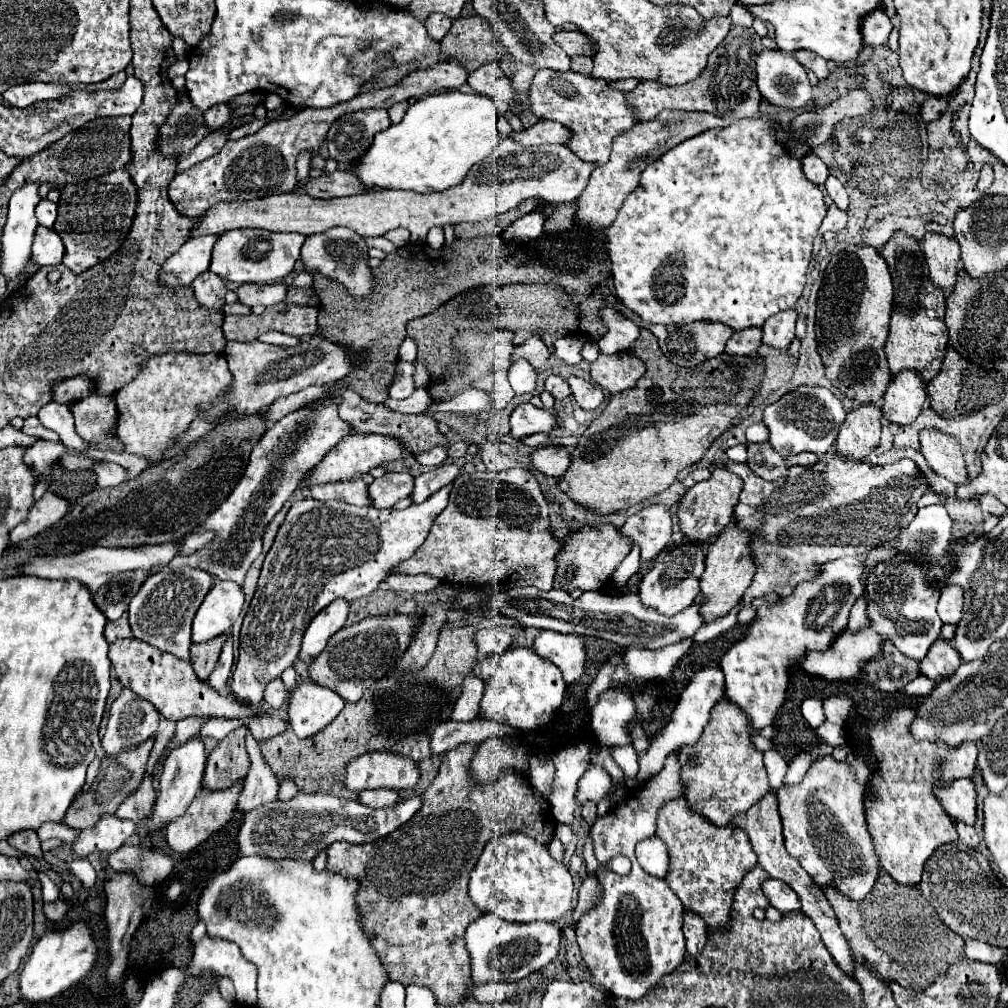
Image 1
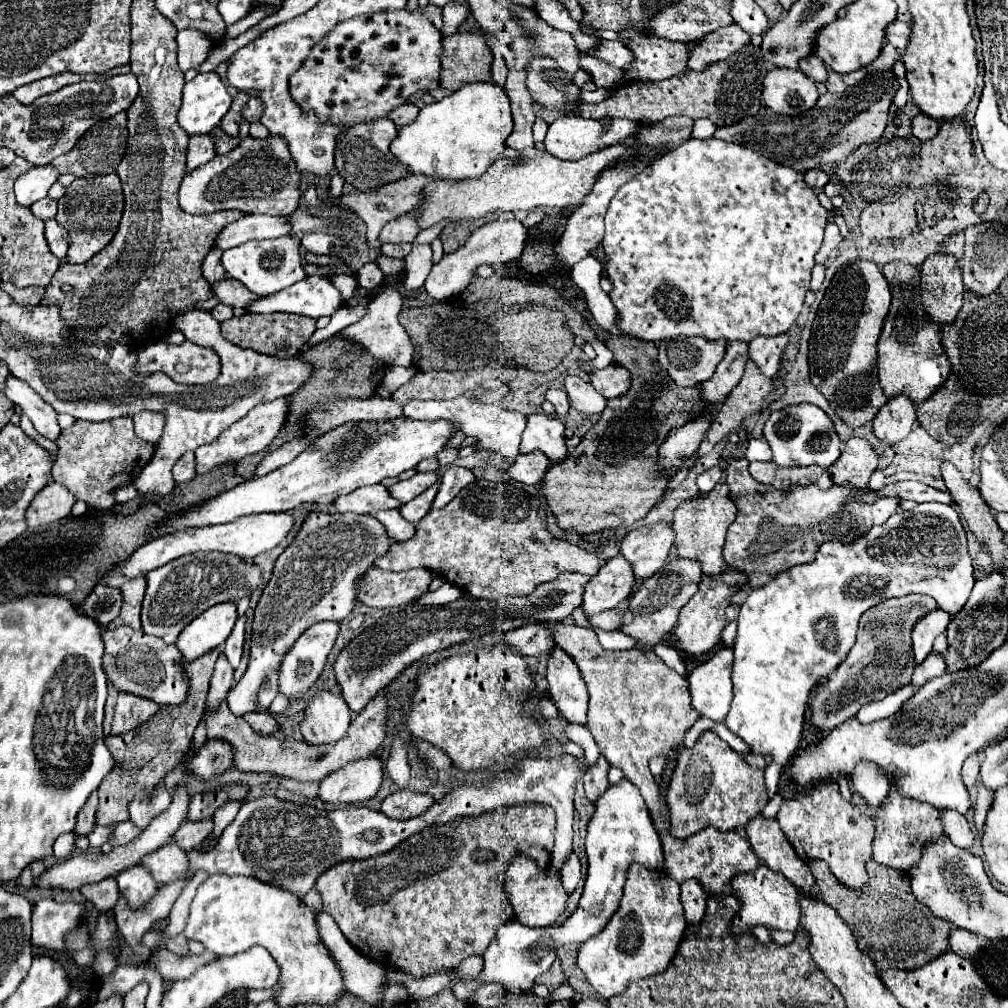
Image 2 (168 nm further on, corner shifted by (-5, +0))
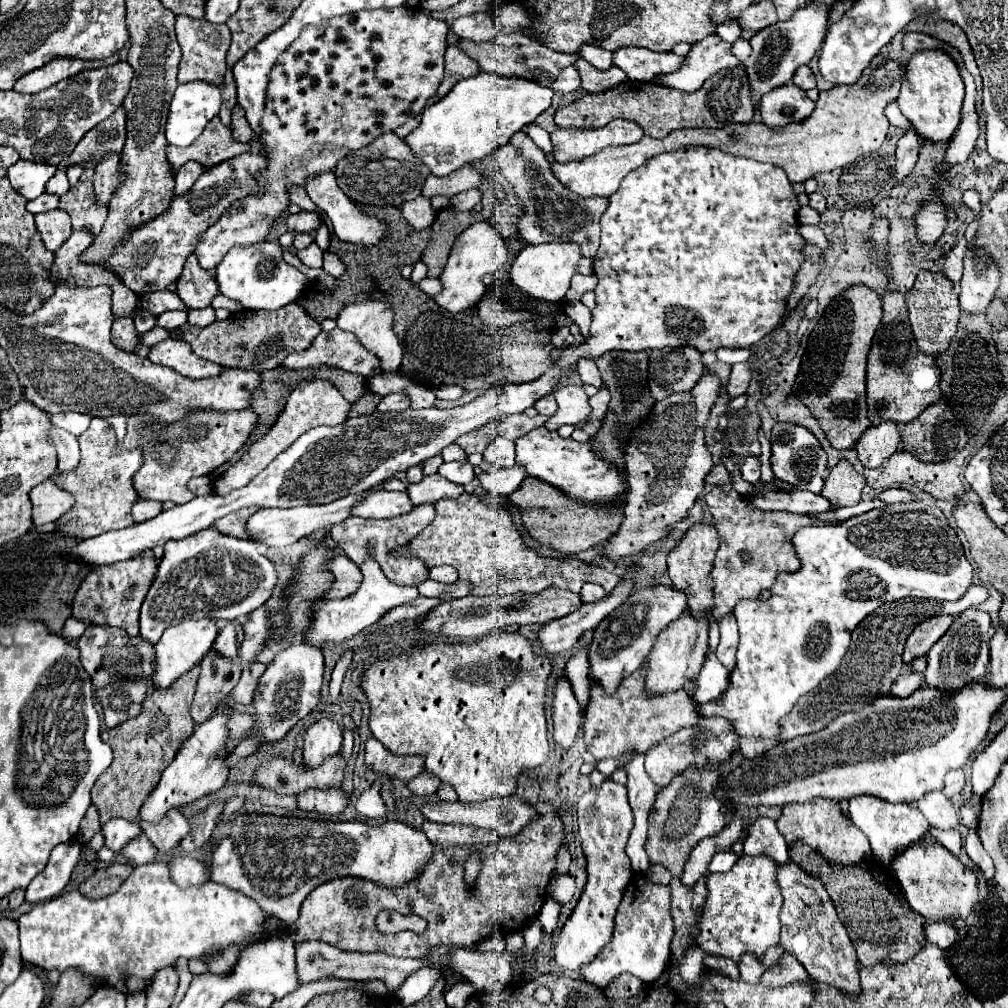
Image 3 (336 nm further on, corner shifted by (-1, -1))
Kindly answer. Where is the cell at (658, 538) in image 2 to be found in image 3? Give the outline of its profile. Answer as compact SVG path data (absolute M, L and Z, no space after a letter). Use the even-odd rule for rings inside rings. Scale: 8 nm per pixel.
M633 572L627 574L627 578L621 580L621 584L607 594L605 598L593 602L593 604L583 604L575 612L549 622L539 630L539 642L547 654L559 654L571 650L579 636L587 630L593 630L607 614L611 614L633 590Z

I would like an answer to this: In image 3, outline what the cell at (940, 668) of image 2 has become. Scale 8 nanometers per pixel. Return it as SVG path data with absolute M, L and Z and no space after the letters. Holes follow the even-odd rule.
M909 672L909 674L901 674L899 680L895 680L895 684L891 686L891 696L897 696L897 698L907 698L911 696L919 686L923 684L923 676L921 674L915 674L915 672Z

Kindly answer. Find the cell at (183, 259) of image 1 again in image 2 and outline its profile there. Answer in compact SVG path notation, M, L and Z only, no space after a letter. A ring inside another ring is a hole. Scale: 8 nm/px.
M245 215L239 221L227 225L215 239L213 247L217 249L231 249L251 239L269 239L269 237L283 237L289 235L291 225L283 217L271 215Z

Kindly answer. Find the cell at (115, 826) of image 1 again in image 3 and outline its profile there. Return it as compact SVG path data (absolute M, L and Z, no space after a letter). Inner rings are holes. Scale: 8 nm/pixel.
M141 836L133 842L129 842L123 852L121 852L129 862L141 866L141 864L151 864L157 860L157 848L149 842L147 836Z

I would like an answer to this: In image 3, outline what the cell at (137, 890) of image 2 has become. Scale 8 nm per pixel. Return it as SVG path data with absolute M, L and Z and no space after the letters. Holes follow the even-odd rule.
M165 862L147 864L143 868L135 868L133 874L121 884L119 892L93 900L81 894L79 890L65 892L49 902L35 904L31 912L19 918L19 940L21 940L21 958L25 964L41 966L47 972L67 968L75 968L85 978L99 986L113 986L115 990L125 994L145 992L153 982L155 974L163 968L175 966L179 958L191 960L213 948L227 948L237 944L239 940L259 938L259 936L275 936L279 930L279 922L275 918L267 918L267 914L251 900L247 900L241 892L231 892L231 888L207 882L197 888L179 888L171 882L169 868Z

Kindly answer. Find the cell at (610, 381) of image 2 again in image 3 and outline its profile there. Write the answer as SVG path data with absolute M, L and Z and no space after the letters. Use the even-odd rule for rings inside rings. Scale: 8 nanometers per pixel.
M601 388L595 396L591 396L591 398L589 398L589 404L591 404L591 414L589 414L589 418L587 418L585 422L575 424L575 428L581 428L583 424L587 424L587 422L591 422L591 420L603 420L605 412L607 412L607 404L609 404L609 392L607 392L607 388Z

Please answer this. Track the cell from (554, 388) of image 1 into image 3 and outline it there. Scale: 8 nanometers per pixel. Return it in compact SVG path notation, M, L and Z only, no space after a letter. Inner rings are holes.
M545 396L545 398L541 398L541 400L535 402L535 410L539 414L545 414L545 416L553 416L555 414L555 408L557 408L557 404L555 404L555 398L553 396Z

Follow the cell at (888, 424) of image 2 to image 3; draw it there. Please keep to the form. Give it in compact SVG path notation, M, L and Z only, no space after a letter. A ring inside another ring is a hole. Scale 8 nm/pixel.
M883 422L875 428L867 428L861 440L855 444L857 456L865 468L881 466L899 448L899 426Z

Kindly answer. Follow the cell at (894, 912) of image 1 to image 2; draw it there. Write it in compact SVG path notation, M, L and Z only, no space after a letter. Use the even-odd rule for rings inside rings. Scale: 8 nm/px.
M871 859L867 863L869 883L861 889L861 893L855 893L833 877L827 863L815 861L809 863L809 869L817 881L821 899L837 911L837 915L853 931L859 949L867 953L879 969L913 971L931 963L949 949L953 925L935 917L929 907L911 895L911 877L907 871L883 867Z

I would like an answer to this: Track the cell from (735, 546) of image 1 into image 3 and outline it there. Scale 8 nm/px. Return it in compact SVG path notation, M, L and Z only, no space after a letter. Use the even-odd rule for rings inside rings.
M683 612L683 616L679 616L679 620L675 620L667 630L663 630L649 656L647 656L647 670L645 670L645 692L647 696L655 696L655 694L667 694L667 692L675 692L679 688L685 688L701 670L705 656L707 656L707 632L709 632L709 624L699 624L699 620L691 620L691 616L687 616L687 612Z

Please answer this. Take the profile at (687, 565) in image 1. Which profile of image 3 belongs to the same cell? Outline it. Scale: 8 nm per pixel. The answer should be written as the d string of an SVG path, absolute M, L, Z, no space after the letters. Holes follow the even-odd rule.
M653 586L653 588L643 588L633 592L615 612L611 612L593 632L593 640L587 646L587 658L589 658L589 680L595 680L607 694L613 694L623 678L633 674L635 670L641 668L641 664L647 658L647 652L651 650L651 644L655 644L655 636L663 632L673 620L677 620L687 608L687 600L683 592L673 592L673 588L667 586Z

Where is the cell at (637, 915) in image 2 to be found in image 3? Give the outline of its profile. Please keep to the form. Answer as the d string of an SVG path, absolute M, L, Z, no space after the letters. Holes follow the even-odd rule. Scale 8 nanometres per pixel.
M635 876L627 886L619 912L615 916L615 932L611 942L603 952L587 966L581 968L585 980L605 988L611 978L619 974L633 974L643 984L651 984L661 976L671 958L671 938L673 938L673 920L671 920L671 890L669 886L659 886L647 882L643 876Z

